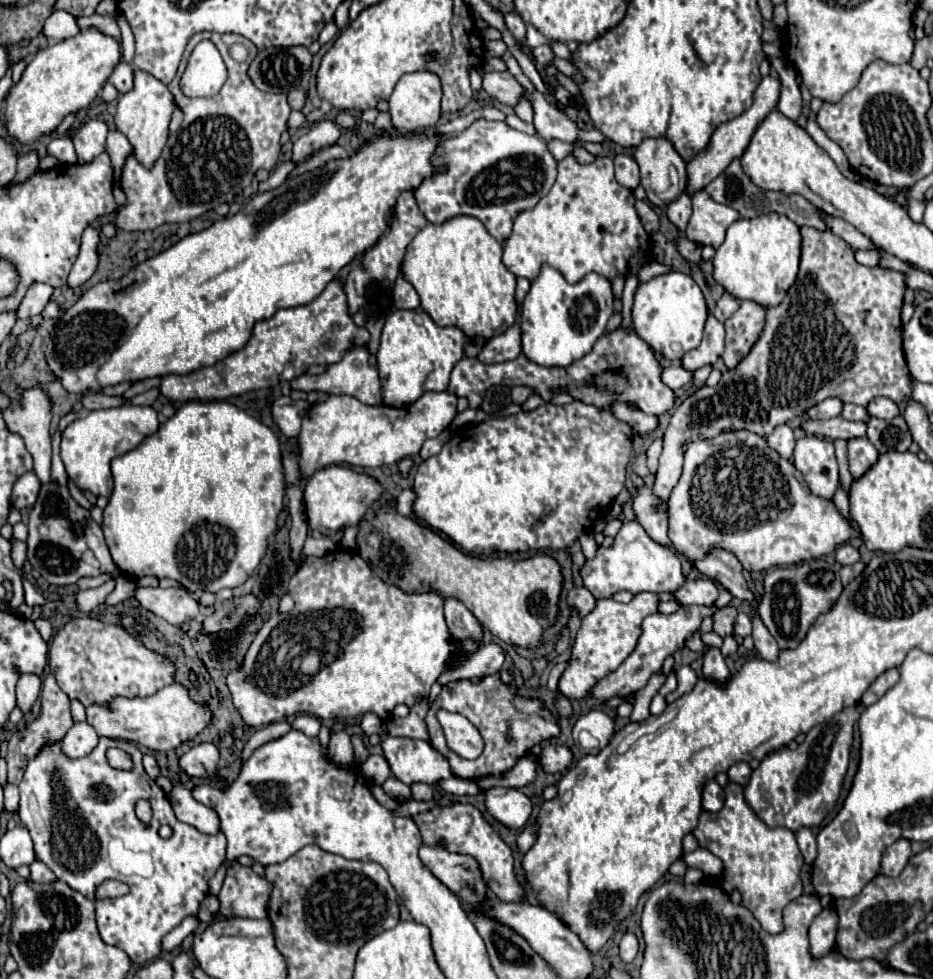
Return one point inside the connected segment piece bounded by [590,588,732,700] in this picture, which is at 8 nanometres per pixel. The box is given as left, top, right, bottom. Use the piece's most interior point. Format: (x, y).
(662, 635)

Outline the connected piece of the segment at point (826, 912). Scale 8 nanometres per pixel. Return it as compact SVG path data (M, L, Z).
M824 908L810 926L810 948L812 956L820 958L828 954L836 940L836 928L838 928L838 914L834 908Z

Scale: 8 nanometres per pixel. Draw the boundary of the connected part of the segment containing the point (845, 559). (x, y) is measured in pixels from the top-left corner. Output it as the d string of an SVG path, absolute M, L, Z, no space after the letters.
M850 542L842 544L842 546L836 550L836 562L840 562L842 566L844 566L844 564L856 564L858 560L860 560L860 552L858 552Z

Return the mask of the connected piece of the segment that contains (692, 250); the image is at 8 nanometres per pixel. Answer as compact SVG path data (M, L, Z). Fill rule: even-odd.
M678 238L678 240L676 240L676 248L678 248L678 252L680 252L686 260L690 260L690 262L694 262L694 264L698 264L698 262L702 260L702 256L700 256L700 246L694 244L694 242L690 242L688 238Z

